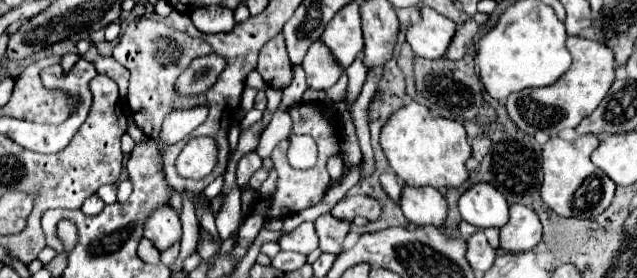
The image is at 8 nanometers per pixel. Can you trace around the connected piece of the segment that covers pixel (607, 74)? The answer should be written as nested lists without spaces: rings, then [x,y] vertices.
[[[579,36],[567,38],[567,50],[573,56],[573,64],[555,84],[545,88],[527,88],[507,98],[505,108],[509,112],[509,118],[523,132],[535,134],[537,130],[547,130],[551,136],[555,136],[565,128],[575,128],[605,98],[615,74],[613,52],[599,42],[579,38]]]

